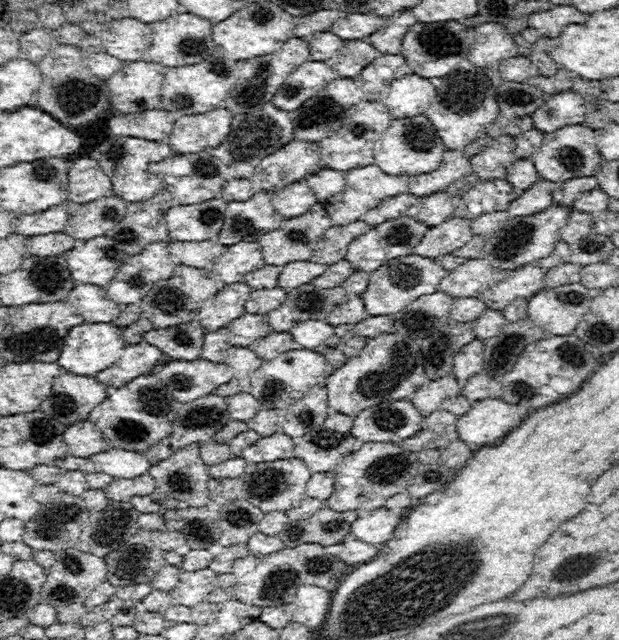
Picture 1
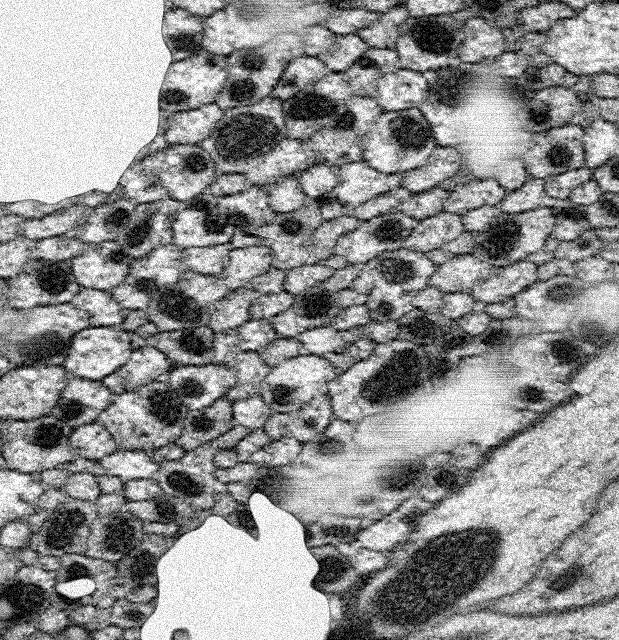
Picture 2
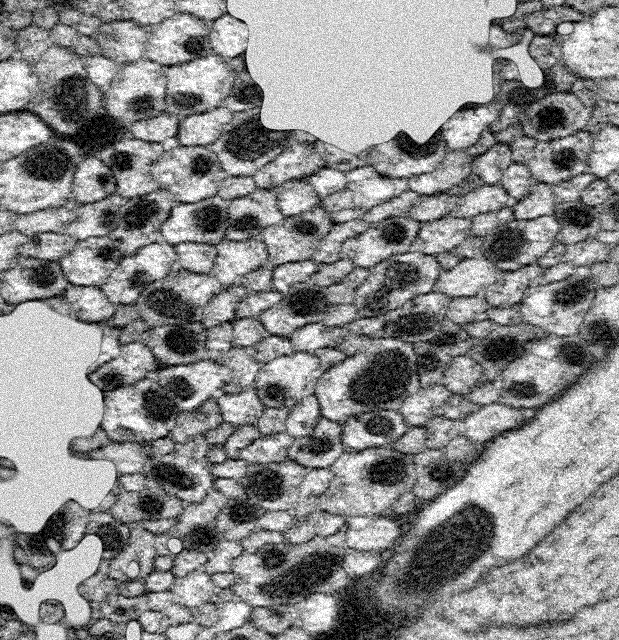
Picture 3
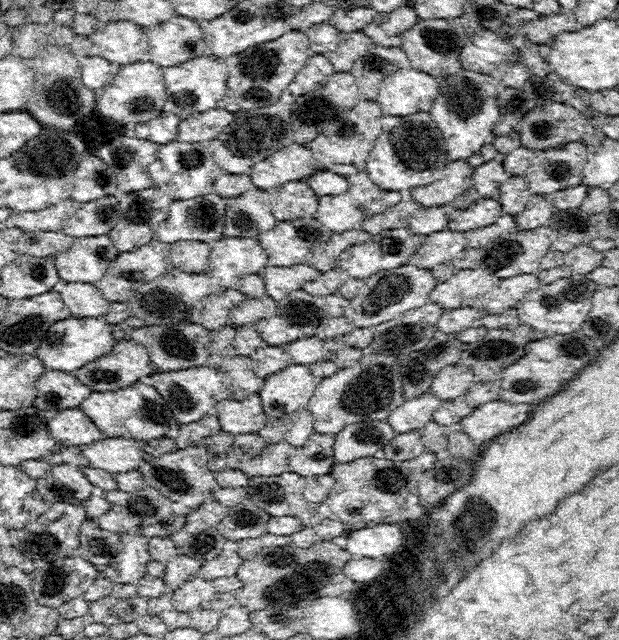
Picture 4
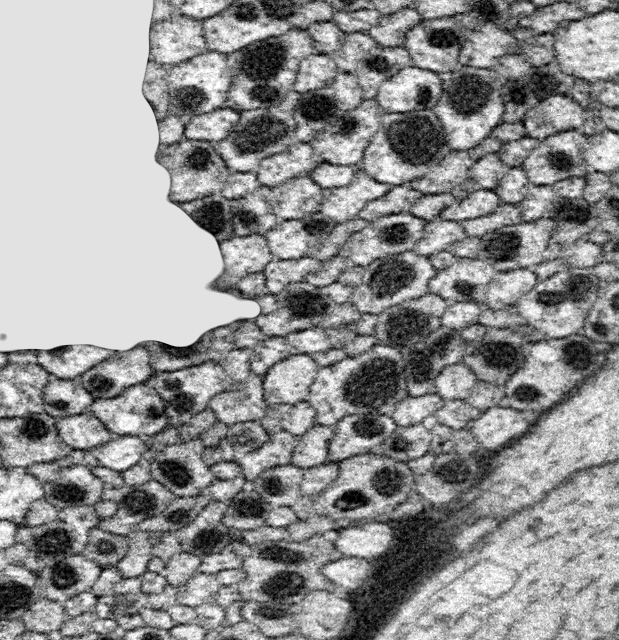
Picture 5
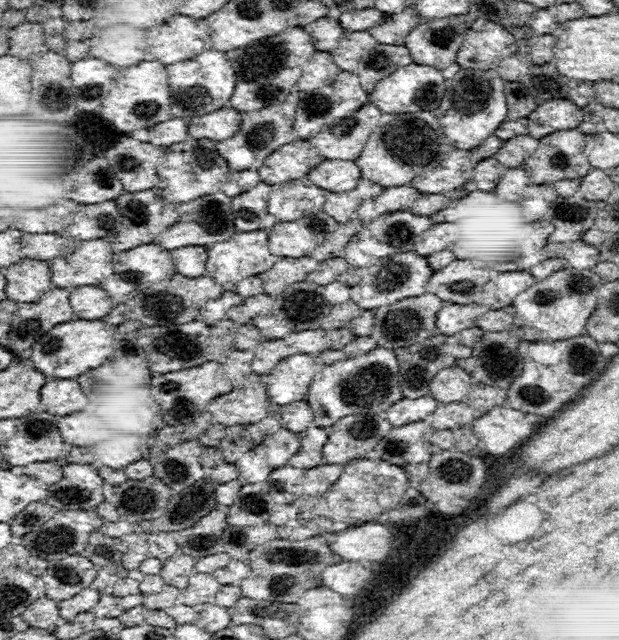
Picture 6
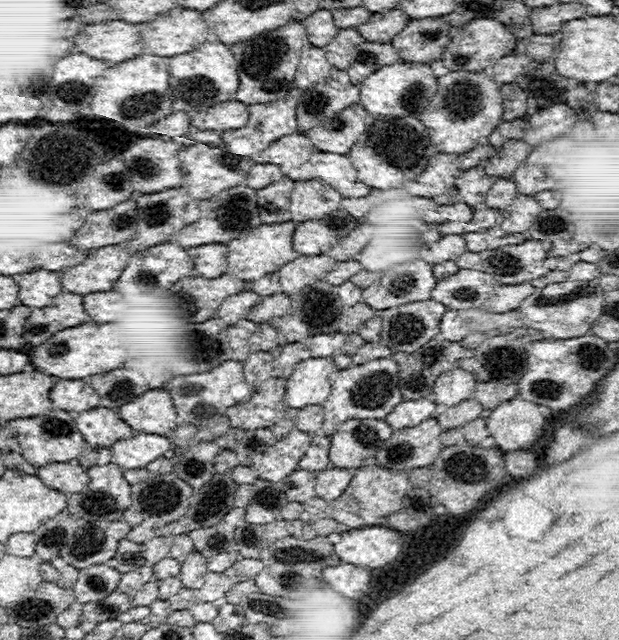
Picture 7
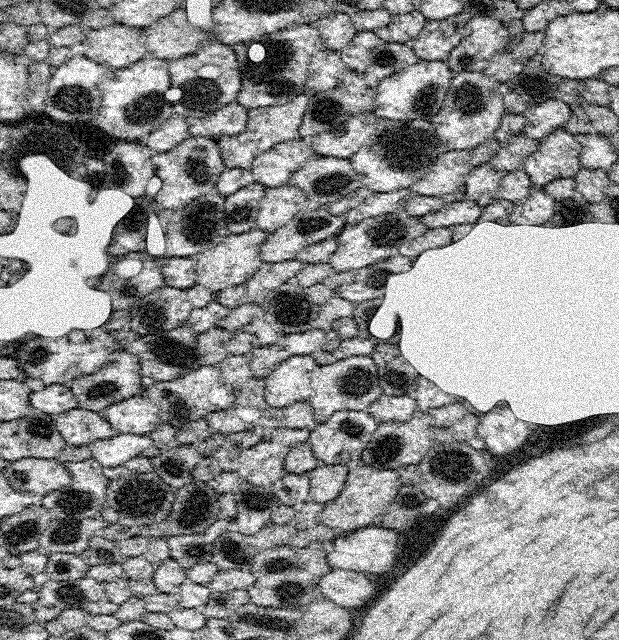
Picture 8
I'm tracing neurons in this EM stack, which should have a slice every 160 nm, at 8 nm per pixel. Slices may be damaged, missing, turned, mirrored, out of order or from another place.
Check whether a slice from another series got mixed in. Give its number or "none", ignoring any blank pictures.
none

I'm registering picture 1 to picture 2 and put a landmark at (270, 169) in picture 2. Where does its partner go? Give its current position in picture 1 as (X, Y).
(279, 173)

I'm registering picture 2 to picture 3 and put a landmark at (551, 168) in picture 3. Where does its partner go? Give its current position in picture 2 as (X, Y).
(542, 164)

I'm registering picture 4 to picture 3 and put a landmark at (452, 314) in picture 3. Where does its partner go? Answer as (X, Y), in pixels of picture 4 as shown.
(447, 322)

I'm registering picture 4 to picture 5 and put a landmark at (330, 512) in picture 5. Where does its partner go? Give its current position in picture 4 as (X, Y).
(334, 518)

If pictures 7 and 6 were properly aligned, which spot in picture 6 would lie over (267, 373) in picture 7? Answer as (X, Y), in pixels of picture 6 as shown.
(248, 371)

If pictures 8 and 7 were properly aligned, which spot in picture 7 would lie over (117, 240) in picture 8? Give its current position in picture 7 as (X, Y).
(139, 235)

